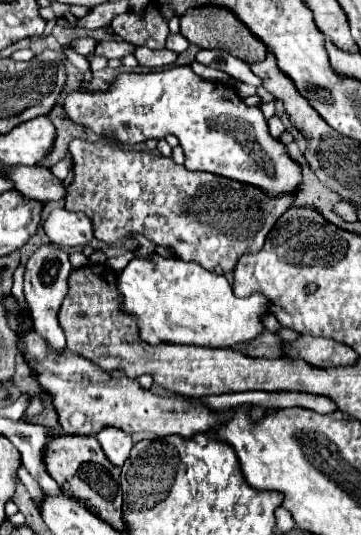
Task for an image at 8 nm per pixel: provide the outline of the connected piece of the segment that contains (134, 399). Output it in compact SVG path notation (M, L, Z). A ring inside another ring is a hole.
M35 331L21 335L17 339L17 347L23 351L25 363L37 375L41 391L51 397L53 407L59 415L59 425L67 435L97 435L105 427L117 427L127 435L135 431L149 431L157 437L179 435L183 439L191 439L197 433L215 431L225 421L209 407L205 407L203 401L197 397L161 397L155 395L151 389L143 389L139 381L129 379L121 369L107 373L93 361L69 349L57 353Z

